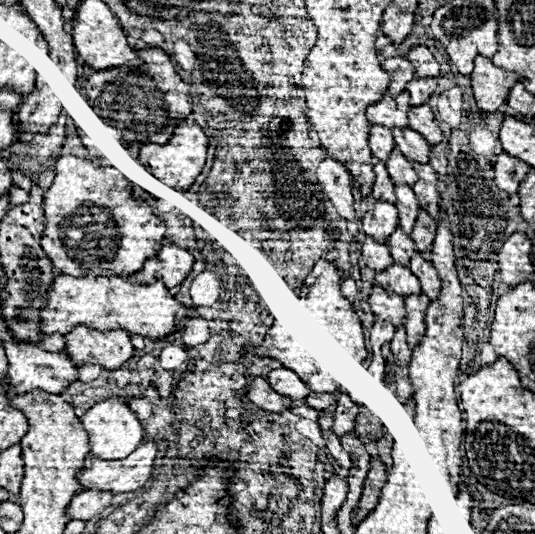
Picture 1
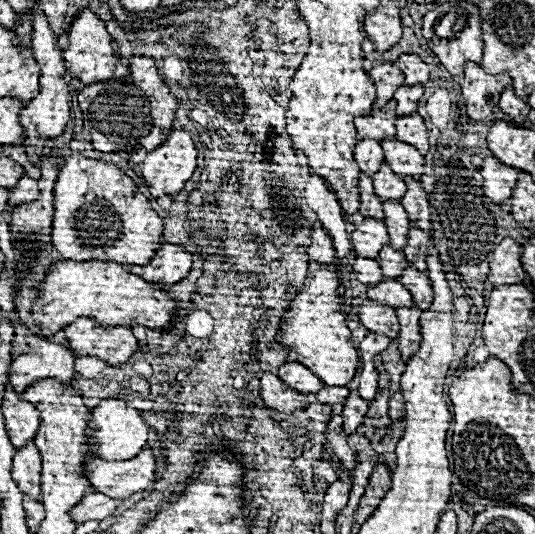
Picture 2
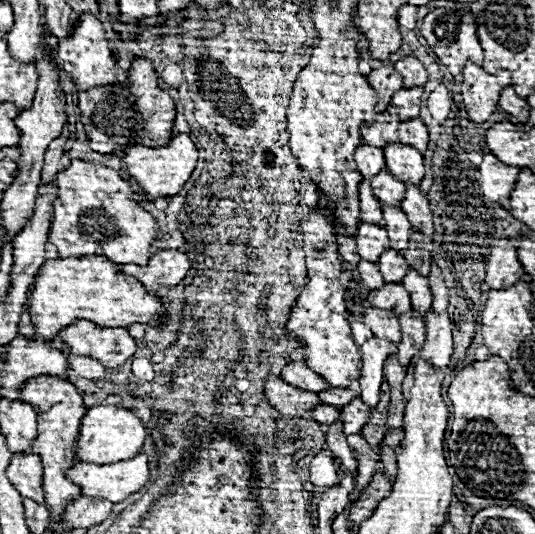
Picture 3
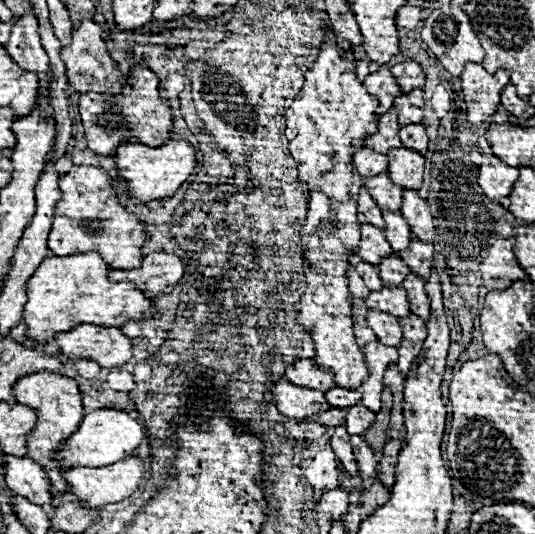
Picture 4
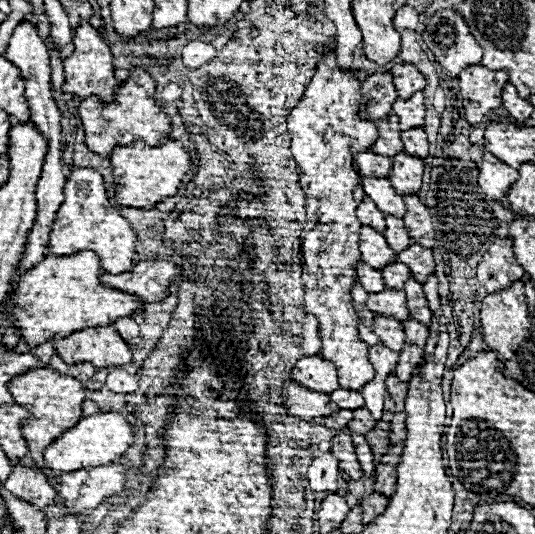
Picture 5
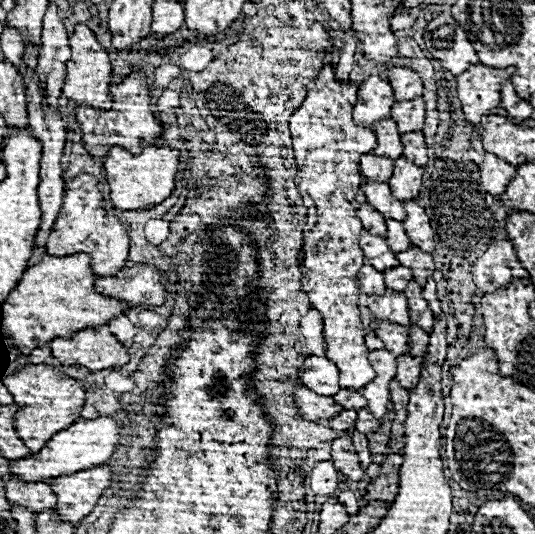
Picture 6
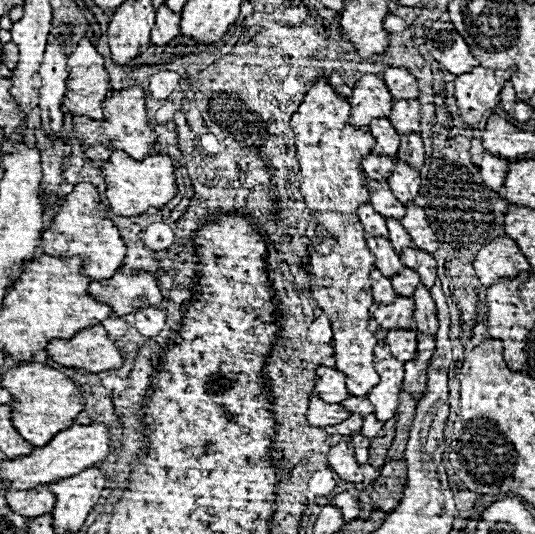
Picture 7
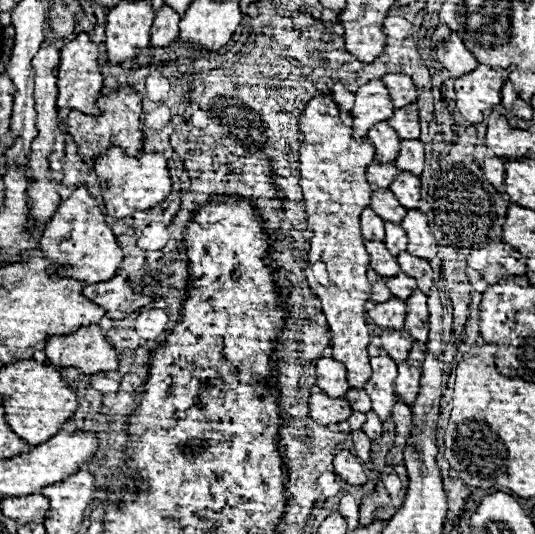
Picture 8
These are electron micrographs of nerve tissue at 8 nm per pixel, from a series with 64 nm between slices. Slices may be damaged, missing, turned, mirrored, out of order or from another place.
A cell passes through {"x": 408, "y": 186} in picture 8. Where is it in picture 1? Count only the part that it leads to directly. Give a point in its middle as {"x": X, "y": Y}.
{"x": 412, "y": 145}

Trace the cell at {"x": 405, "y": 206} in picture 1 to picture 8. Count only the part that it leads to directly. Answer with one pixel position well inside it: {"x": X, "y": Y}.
{"x": 396, "y": 239}

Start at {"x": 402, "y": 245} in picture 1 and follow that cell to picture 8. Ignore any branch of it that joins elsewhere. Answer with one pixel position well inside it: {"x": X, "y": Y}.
{"x": 402, "y": 286}

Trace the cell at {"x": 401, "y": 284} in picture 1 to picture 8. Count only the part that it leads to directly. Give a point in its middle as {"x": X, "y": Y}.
{"x": 391, "y": 315}

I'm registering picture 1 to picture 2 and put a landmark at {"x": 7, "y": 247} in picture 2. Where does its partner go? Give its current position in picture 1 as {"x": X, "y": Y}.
{"x": 0, "y": 260}

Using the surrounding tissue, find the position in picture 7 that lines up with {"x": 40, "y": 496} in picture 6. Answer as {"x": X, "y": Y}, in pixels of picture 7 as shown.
{"x": 44, "y": 495}

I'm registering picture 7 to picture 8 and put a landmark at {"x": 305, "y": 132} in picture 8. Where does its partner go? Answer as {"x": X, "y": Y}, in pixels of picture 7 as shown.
{"x": 303, "y": 129}

